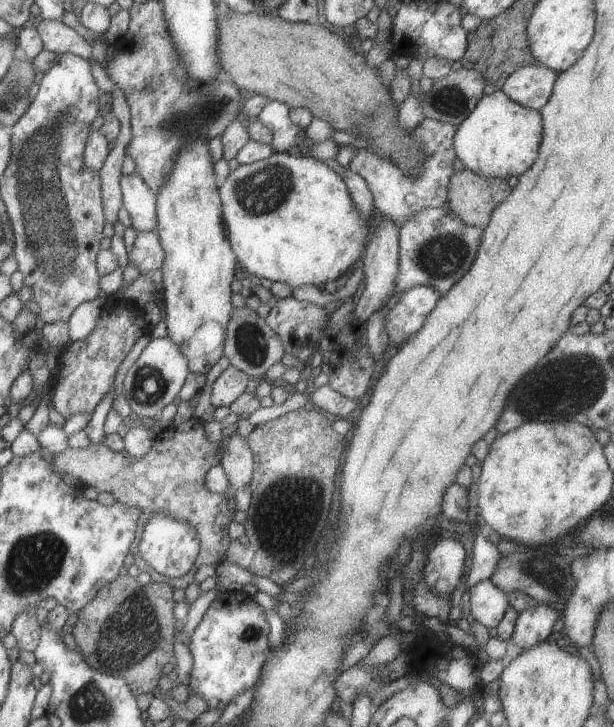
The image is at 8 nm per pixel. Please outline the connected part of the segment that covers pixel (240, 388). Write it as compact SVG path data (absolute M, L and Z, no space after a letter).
M230 364L213 382L210 394L211 406L214 409L229 406L245 390L247 382L249 377Z

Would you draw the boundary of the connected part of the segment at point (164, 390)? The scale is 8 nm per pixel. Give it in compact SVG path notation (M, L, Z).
M169 337L151 338L135 362L129 366L122 382L122 395L131 412L140 418L151 417L155 420L161 410L175 400L187 372L186 358Z

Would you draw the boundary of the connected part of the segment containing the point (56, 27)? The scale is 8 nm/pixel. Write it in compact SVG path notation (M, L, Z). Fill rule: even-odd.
M43 19L37 21L36 31L42 40L42 48L55 54L71 53L83 56L83 39L73 28L61 20Z

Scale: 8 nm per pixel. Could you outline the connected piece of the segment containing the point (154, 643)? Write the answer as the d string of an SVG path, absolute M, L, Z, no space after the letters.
M130 575L118 576L104 584L81 610L69 630L84 661L95 670L121 677L137 696L150 692L161 678L161 668L174 658L174 627L171 597L173 589L165 583L141 585Z

